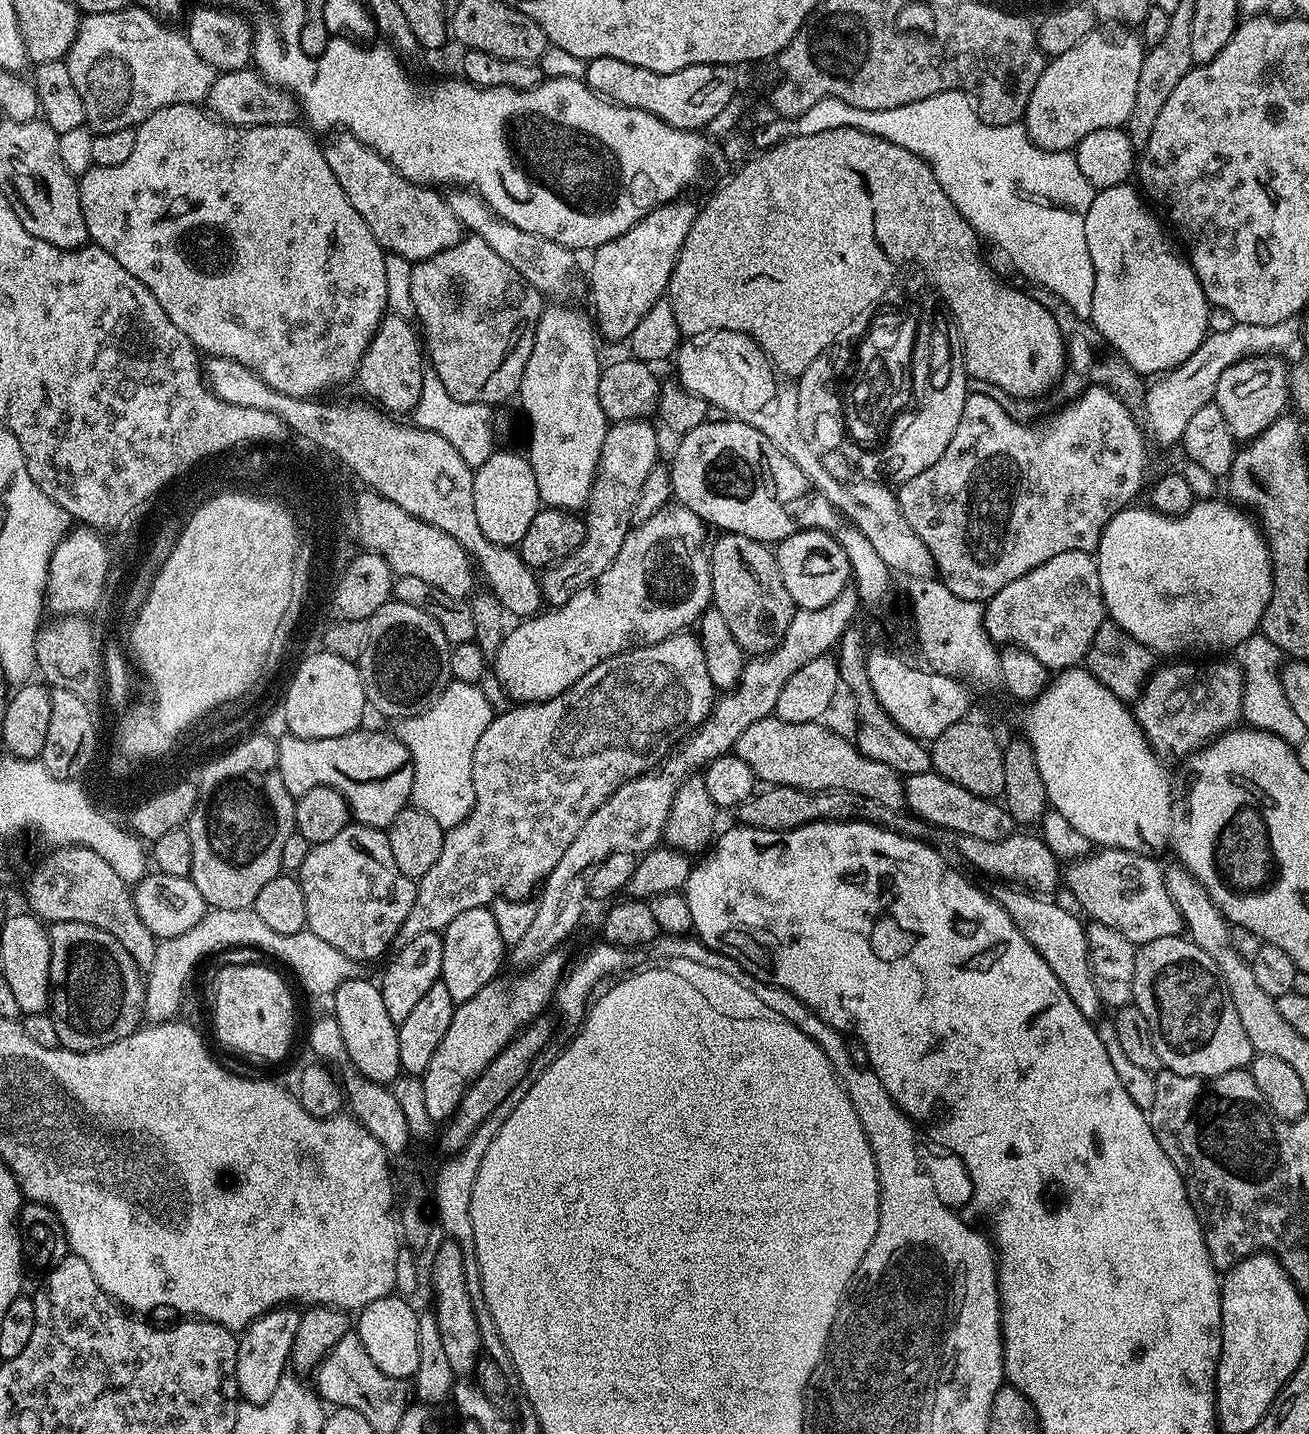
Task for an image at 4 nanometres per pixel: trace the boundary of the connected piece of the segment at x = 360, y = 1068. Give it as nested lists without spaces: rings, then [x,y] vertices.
[[[357,978],[342,982],[331,997],[334,1015],[342,1030],[344,1045],[348,1051],[348,1060],[355,1071],[374,1083],[391,1085],[396,1075],[401,1075],[402,1069],[398,1058],[398,1025],[392,1021],[386,1005],[382,1003],[382,994],[375,983],[365,978]]]

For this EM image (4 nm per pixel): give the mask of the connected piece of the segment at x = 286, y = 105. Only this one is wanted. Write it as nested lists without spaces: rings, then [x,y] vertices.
[[[252,66],[233,72],[219,73],[214,86],[210,88],[206,108],[218,120],[248,128],[250,126],[295,124],[301,115],[300,105],[296,103],[295,96],[290,92],[285,92],[277,84],[270,83]]]

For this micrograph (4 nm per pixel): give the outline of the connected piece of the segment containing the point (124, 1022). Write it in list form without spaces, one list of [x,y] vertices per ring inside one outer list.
[[[58,922],[48,928],[50,938],[50,1015],[54,1030],[58,1033],[60,1047],[71,1052],[93,1052],[110,1046],[141,1027],[144,1016],[145,977],[134,962],[134,958],[124,949],[122,942],[98,926],[86,922]]]

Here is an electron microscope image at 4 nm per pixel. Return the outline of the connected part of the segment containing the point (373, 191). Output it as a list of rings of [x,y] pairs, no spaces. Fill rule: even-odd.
[[[337,131],[327,140],[324,157],[334,178],[338,178],[338,186],[342,186],[350,206],[362,214],[362,222],[370,226],[370,234],[374,234],[385,253],[402,254],[402,258],[413,262],[425,260],[454,246],[465,235],[465,228],[454,218],[454,210],[435,187],[411,184],[389,160],[383,160],[373,148],[348,132]]]

